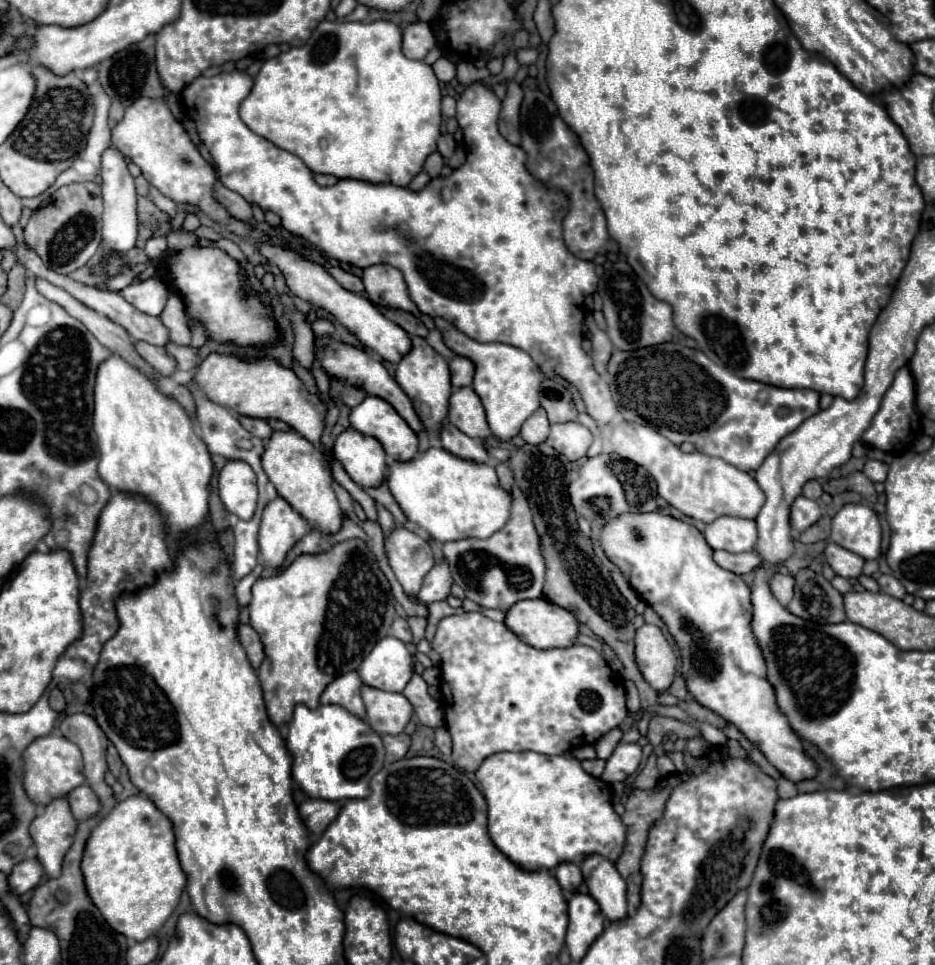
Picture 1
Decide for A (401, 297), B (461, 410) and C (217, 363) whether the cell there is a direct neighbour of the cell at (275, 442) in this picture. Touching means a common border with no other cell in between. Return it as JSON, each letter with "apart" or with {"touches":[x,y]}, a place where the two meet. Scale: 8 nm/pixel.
{"A":"apart","B":"apart","C":{"touches":[303,436]}}

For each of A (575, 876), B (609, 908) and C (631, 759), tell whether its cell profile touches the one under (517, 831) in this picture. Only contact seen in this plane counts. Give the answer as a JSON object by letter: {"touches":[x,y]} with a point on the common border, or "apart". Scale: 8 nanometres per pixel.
{"A":{"touches":[565,861]},"B":{"touches":[598,855]},"C":{"touches":[606,781]}}

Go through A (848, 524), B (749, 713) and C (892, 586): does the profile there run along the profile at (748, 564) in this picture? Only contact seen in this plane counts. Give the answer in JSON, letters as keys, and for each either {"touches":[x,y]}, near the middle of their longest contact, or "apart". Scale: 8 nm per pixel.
{"A":"apart","B":{"touches":[724,568]},"C":"apart"}

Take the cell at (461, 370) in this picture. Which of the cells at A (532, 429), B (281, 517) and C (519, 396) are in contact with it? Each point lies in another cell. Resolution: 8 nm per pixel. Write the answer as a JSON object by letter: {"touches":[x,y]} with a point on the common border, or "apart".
{"A":"apart","B":"apart","C":{"touches":[472,361]}}

